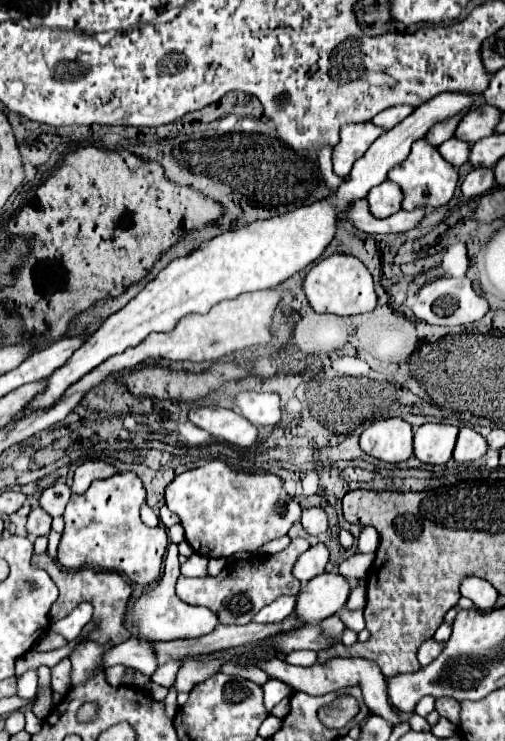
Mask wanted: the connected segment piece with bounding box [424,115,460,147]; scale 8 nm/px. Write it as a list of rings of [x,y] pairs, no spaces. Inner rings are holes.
[[[458,115],[458,117],[448,119],[448,121],[442,121],[440,125],[434,125],[434,127],[426,133],[426,137],[424,137],[424,139],[426,139],[430,145],[440,147],[444,141],[448,141],[448,139],[454,135],[454,129],[456,129],[458,121],[460,121],[460,115]]]

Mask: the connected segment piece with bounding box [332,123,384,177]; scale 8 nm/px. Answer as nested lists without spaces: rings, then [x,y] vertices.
[[[354,123],[344,125],[340,131],[340,143],[332,151],[334,173],[338,177],[346,177],[356,159],[360,159],[366,149],[384,133],[384,129],[370,123]]]

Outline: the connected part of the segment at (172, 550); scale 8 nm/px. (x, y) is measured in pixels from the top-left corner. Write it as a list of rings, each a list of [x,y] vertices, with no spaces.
[[[170,543],[166,561],[164,561],[164,575],[154,587],[148,587],[136,601],[134,601],[134,627],[138,635],[134,635],[140,641],[174,641],[174,639],[188,639],[188,637],[200,637],[210,633],[218,625],[218,617],[204,607],[188,605],[176,597],[176,581],[180,577],[180,563],[178,563],[178,547]]]

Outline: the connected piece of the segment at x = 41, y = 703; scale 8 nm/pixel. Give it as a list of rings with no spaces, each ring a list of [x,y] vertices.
[[[48,689],[48,691],[44,691],[42,695],[38,695],[36,697],[36,701],[34,701],[34,715],[38,717],[38,719],[44,719],[44,715],[52,709],[52,699],[50,699],[50,693],[52,693],[52,689]]]

